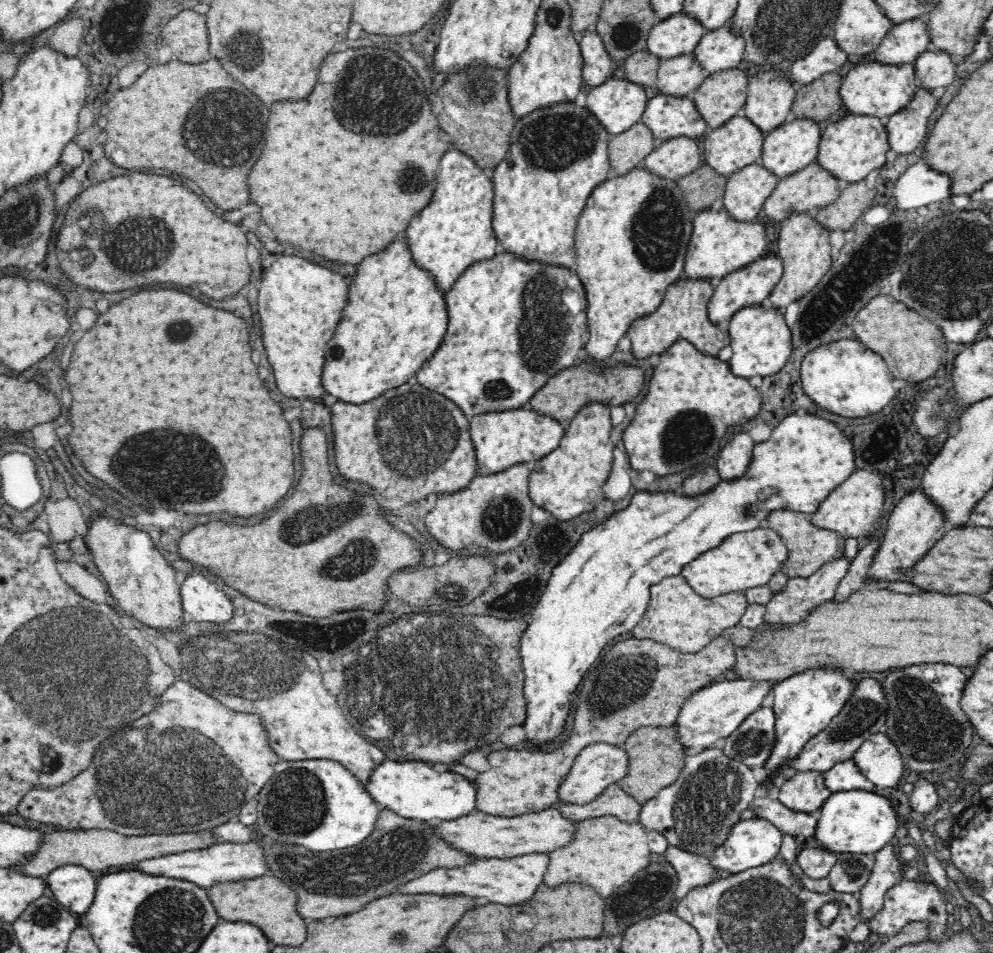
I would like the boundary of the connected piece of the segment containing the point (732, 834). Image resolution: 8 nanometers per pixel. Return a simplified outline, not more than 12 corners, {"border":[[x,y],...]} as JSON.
{"border":[[760,819],[732,824],[706,855],[717,878],[766,864],[782,832]]}

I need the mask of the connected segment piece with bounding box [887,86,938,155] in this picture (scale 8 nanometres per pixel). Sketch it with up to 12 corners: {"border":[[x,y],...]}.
{"border":[[934,88],[889,115],[889,146],[913,152],[938,106]]}

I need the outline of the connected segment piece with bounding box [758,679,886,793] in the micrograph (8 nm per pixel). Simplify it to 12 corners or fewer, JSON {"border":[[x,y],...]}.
{"border":[[878,680],[858,692],[816,736],[758,773],[761,793],[798,773],[850,760],[884,726]]}

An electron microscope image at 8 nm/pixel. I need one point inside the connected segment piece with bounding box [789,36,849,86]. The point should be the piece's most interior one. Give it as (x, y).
(827, 55)

